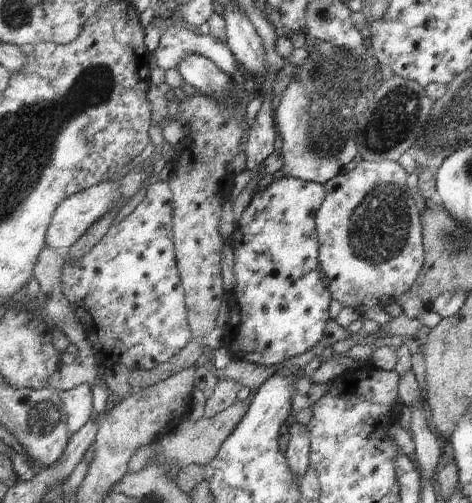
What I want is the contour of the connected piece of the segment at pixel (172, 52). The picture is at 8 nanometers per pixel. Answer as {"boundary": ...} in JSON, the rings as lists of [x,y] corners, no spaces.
{"boundary":[[[169,26],[163,31],[159,48],[152,52],[157,67],[163,70],[178,68],[185,56],[199,54],[215,63],[229,77],[243,70],[235,55],[224,42],[217,42],[212,35],[197,35],[181,26]]]}

